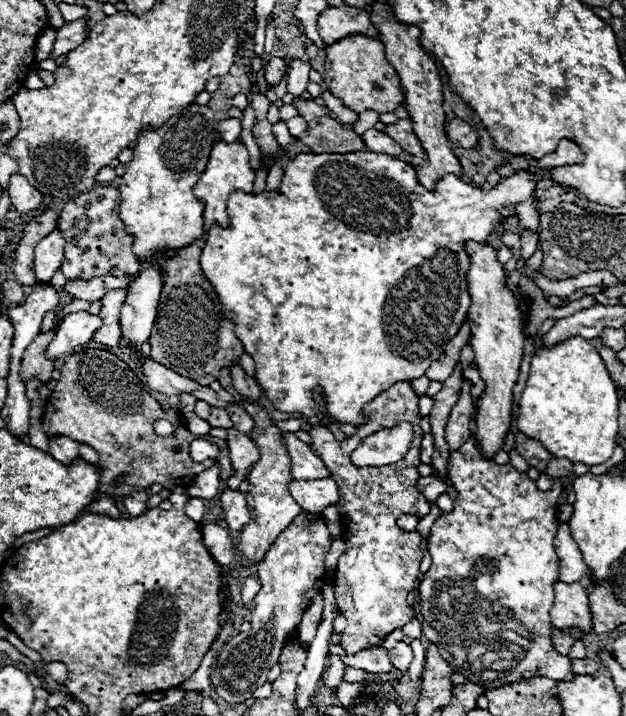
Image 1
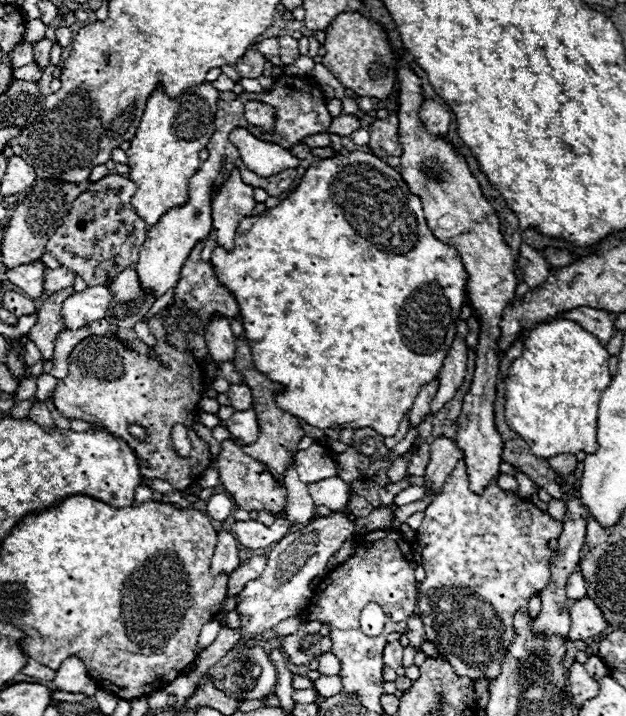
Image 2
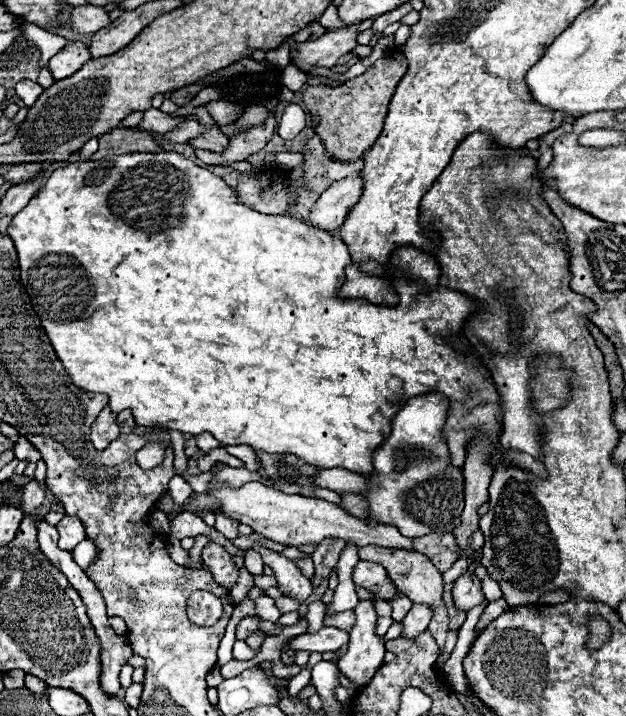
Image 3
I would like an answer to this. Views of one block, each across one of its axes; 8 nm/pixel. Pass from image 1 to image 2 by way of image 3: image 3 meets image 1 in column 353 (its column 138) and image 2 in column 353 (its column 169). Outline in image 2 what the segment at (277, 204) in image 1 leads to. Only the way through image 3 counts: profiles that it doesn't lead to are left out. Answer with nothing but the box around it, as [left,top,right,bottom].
[212,150,468,436]

